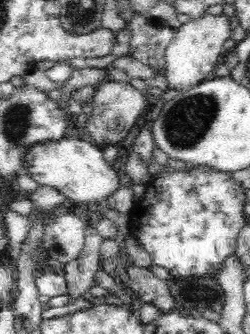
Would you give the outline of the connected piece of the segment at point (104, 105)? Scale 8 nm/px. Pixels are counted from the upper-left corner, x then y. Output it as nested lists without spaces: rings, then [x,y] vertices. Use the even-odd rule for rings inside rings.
[[[81,67],[72,69],[66,80],[68,86],[68,100],[71,92],[84,86],[95,86],[97,92],[94,95],[93,111],[87,116],[85,123],[81,123],[83,130],[81,136],[93,139],[101,146],[115,144],[127,137],[131,127],[137,123],[145,107],[147,107],[147,93],[141,93],[129,82],[120,82],[106,78],[106,69],[95,67]]]

